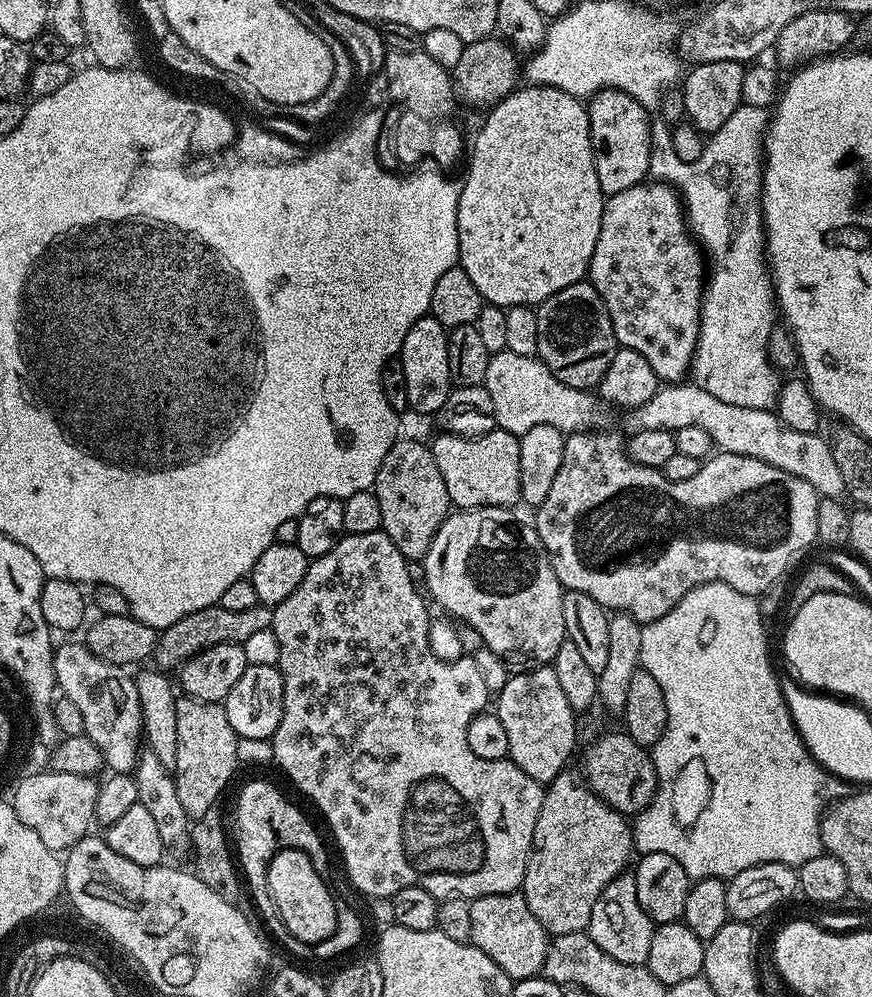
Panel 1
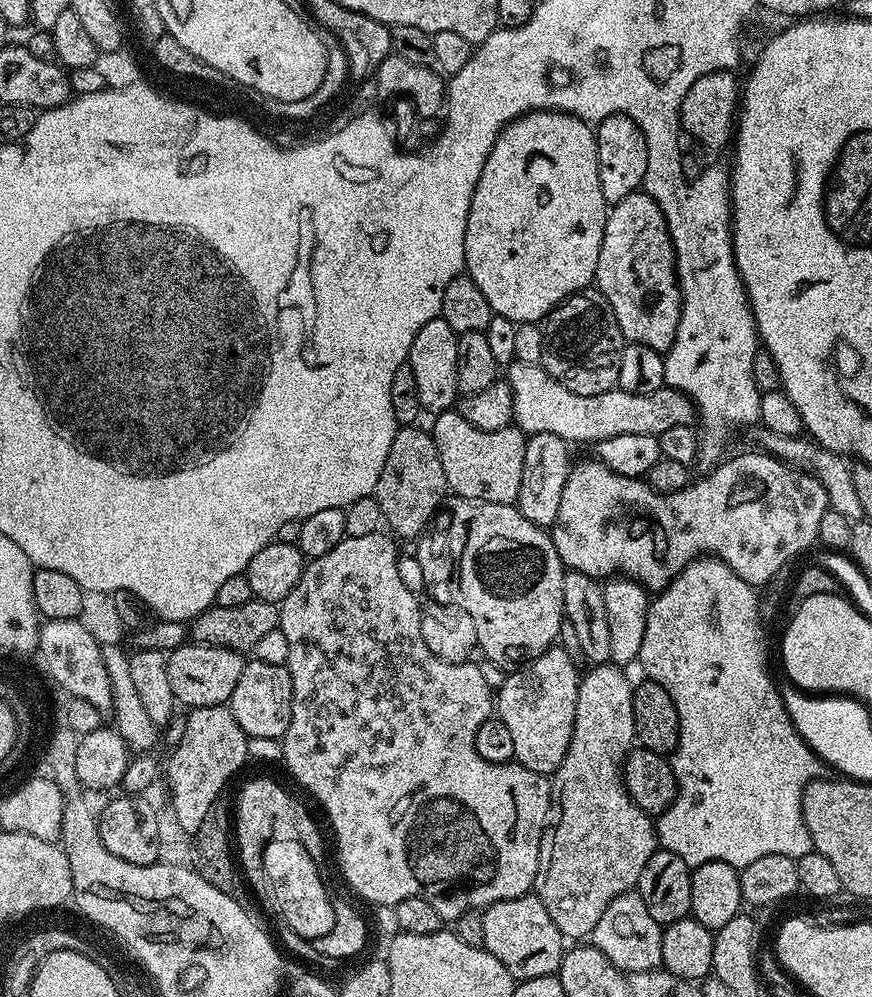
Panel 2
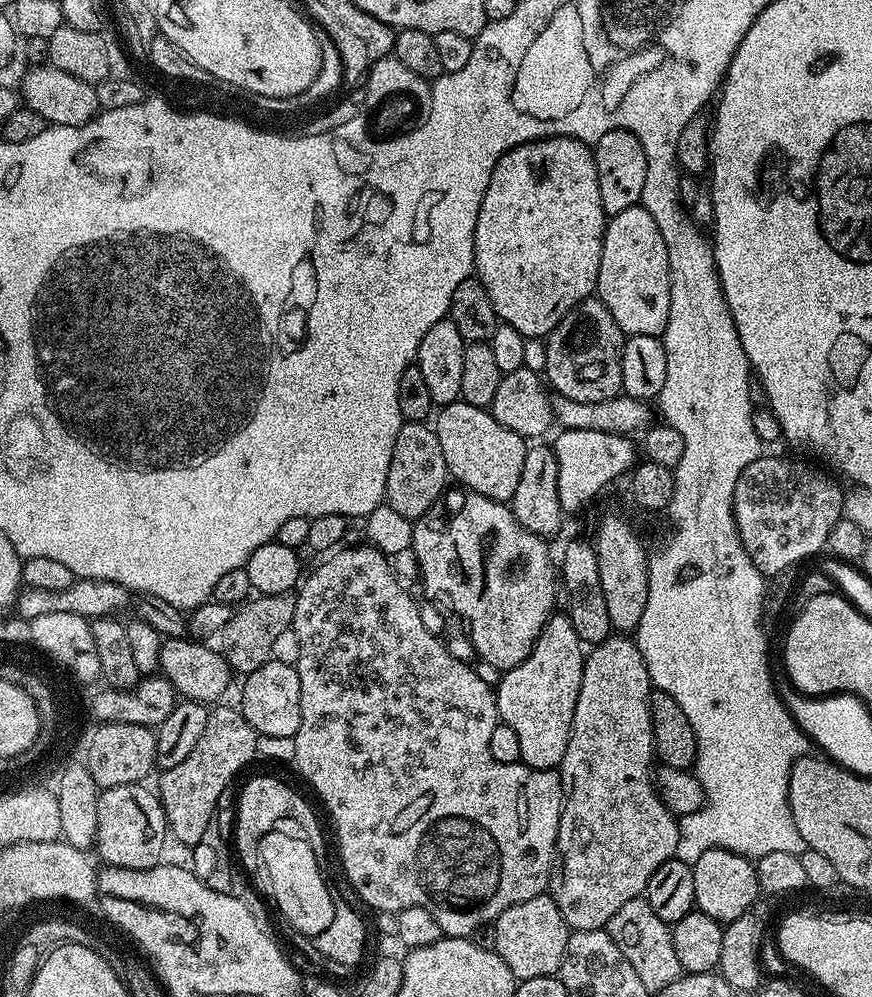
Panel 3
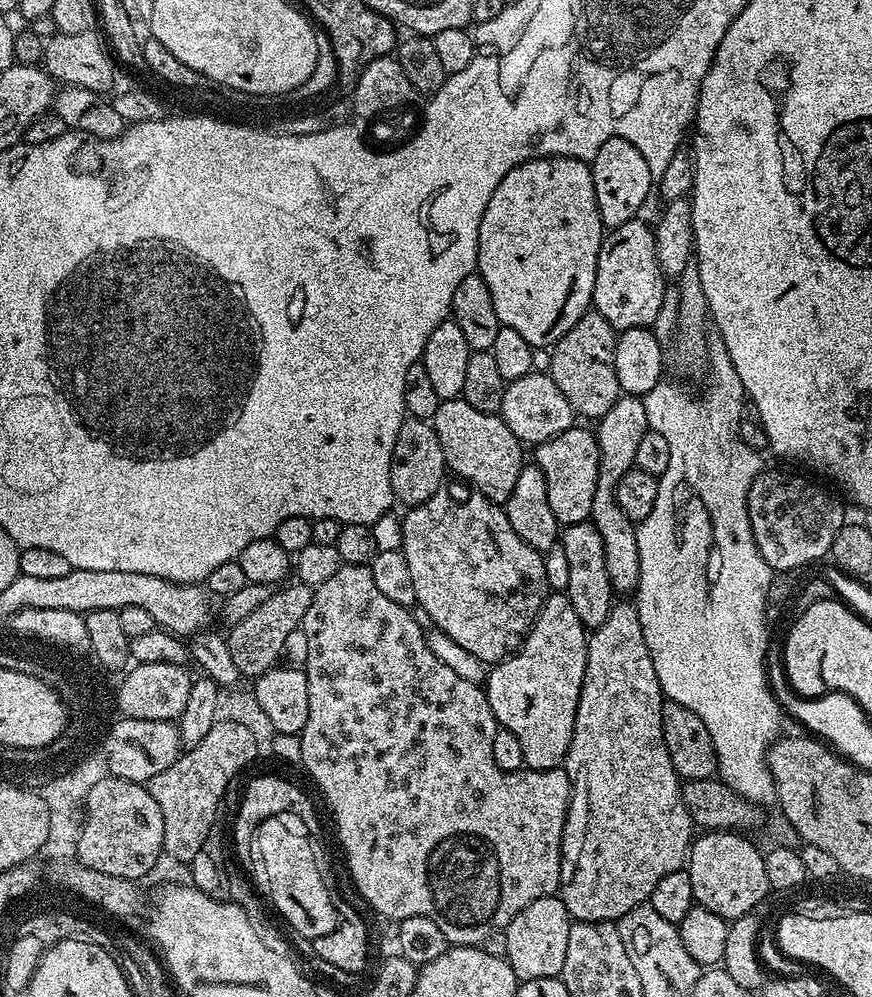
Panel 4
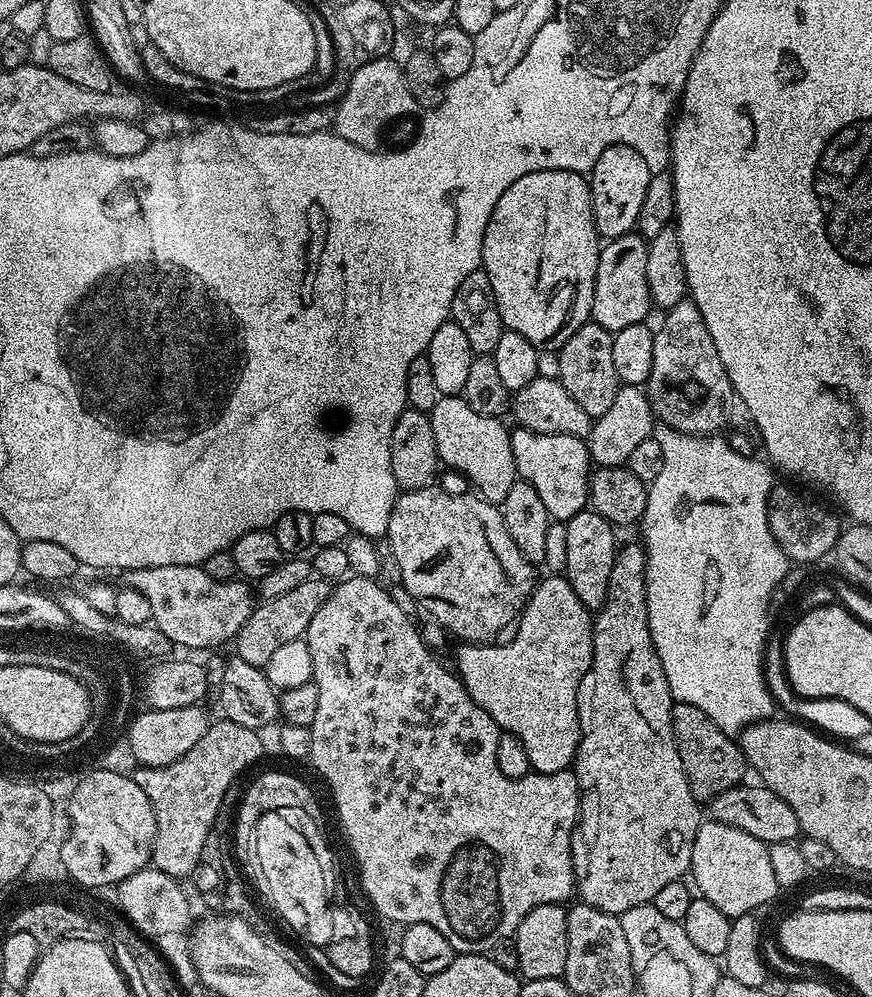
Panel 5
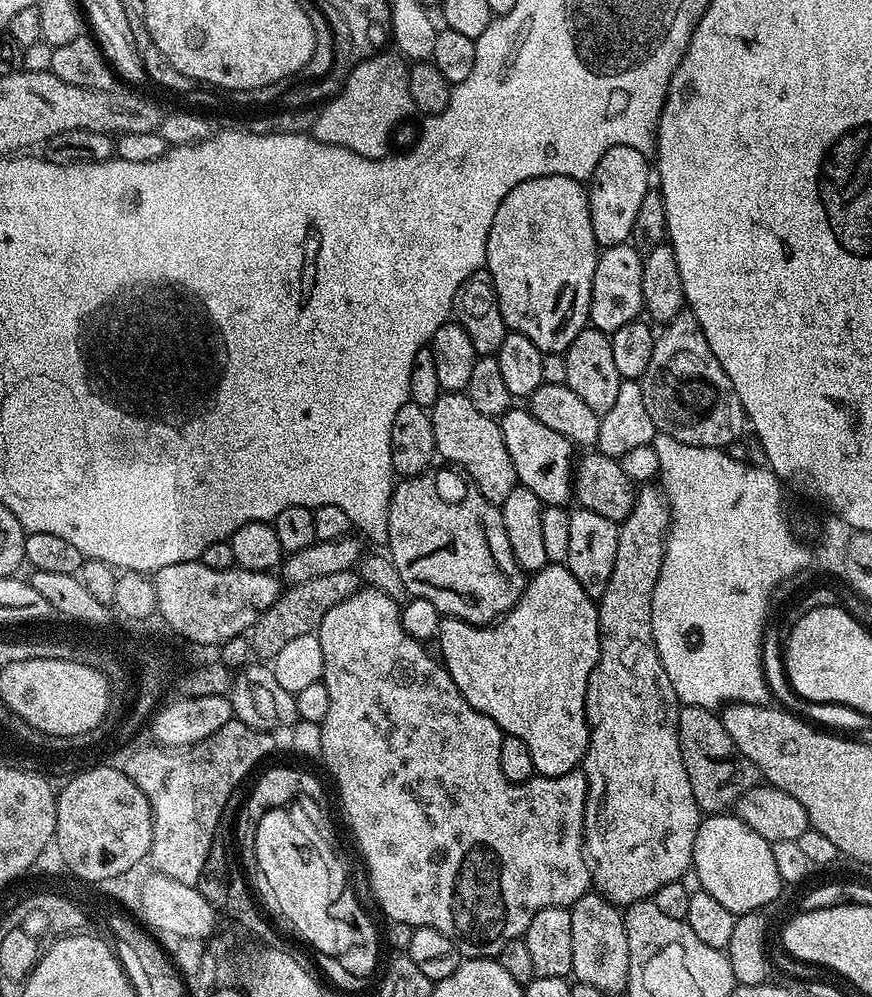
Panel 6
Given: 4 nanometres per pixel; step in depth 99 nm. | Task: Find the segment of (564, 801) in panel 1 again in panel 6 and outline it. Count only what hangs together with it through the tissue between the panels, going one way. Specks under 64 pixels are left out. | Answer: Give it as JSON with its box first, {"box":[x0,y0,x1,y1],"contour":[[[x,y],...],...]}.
{"box":[582,486,702,906],"contour":[[[644,486],[637,491],[636,501],[630,514],[619,525],[618,558],[614,558],[614,574],[610,574],[610,586],[601,594],[598,607],[600,609],[600,657],[588,679],[588,714],[591,728],[588,734],[588,752],[582,761],[582,771],[588,783],[588,797],[584,807],[584,855],[590,861],[592,869],[592,884],[603,895],[607,896],[617,906],[636,904],[639,900],[655,897],[662,886],[675,880],[683,881],[684,875],[689,875],[692,868],[692,851],[694,838],[698,834],[698,826],[702,813],[694,798],[694,790],[690,790],[690,778],[686,774],[686,766],[682,762],[682,750],[678,742],[678,718],[680,717],[681,702],[674,694],[674,686],[658,658],[658,650],[652,633],[652,599],[654,586],[658,582],[658,574],[664,561],[664,546],[668,538],[668,530],[672,522],[672,509],[665,489],[658,486]]]}

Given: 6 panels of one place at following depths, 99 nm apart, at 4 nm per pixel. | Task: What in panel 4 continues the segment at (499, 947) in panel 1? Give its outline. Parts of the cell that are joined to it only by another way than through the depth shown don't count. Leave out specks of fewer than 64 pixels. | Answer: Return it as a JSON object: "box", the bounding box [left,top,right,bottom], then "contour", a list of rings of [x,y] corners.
{"box":[503,895,573,981],"contour":[[[559,895],[538,898],[538,902],[530,902],[526,910],[514,914],[503,931],[506,934],[506,959],[517,981],[559,977],[562,962],[566,962],[566,945],[570,943],[572,925],[573,921]]]}

